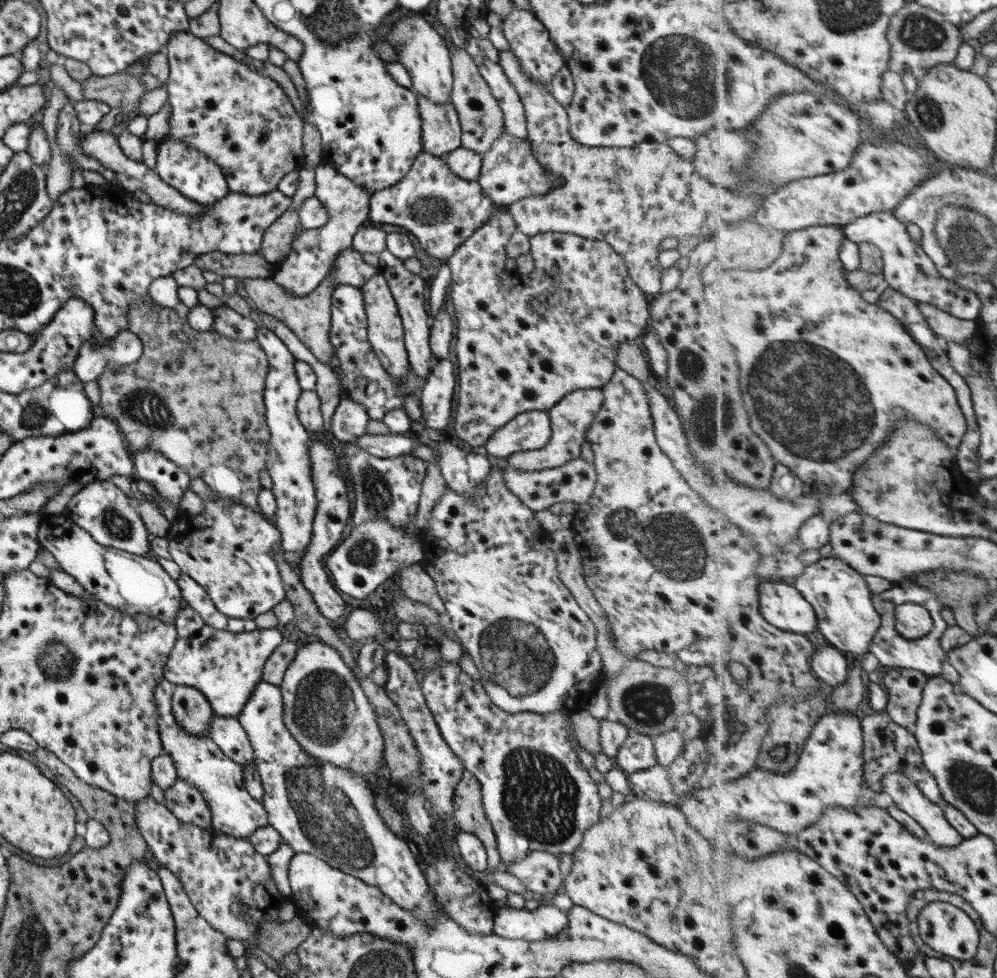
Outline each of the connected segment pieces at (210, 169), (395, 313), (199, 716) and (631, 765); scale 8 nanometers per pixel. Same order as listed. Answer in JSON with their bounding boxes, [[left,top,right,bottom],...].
[[155,138,231,205],[360,271,410,385],[170,685,214,737],[616,732,659,774]]

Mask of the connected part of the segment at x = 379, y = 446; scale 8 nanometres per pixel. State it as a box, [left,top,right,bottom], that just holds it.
[350,432,421,458]

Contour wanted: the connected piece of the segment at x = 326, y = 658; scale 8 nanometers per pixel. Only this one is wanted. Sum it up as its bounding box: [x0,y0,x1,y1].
[280,642,385,788]

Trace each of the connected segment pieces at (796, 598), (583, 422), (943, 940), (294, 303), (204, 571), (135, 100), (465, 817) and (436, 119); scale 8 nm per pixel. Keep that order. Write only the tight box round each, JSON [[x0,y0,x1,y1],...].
[[760,580,819,634],[505,388,604,471],[920,901,981,961],[242,274,336,365],[166,495,285,619],[80,71,164,119],[452,770,501,873],[416,92,461,157]]

